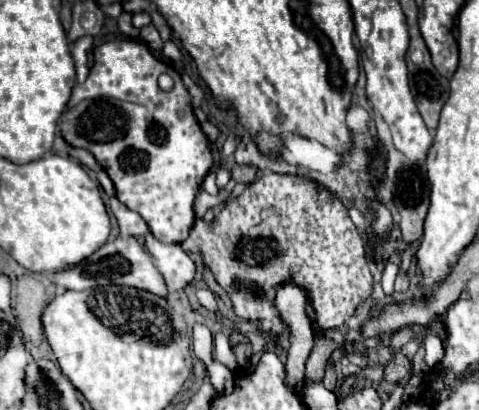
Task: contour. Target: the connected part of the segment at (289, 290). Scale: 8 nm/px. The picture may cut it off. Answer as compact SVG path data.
M282 285L276 295L276 307L290 329L286 385L298 391L304 383L304 363L314 347L314 333L306 315L306 295L296 285Z

